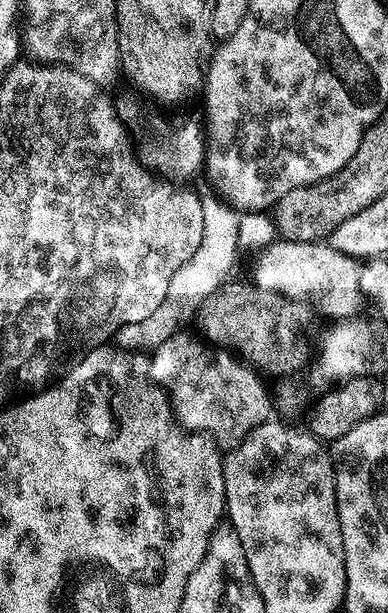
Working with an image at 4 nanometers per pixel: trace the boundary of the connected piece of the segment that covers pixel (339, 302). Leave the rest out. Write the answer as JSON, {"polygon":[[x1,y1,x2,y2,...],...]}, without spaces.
{"polygon":[[276,239,259,250,259,257,254,265,253,282,266,291,281,293,292,297,296,301,307,303,317,314,330,319,359,318,365,311,366,296,360,289,362,278,362,265,357,258,338,251,330,243,317,243,315,241,286,241]]}

